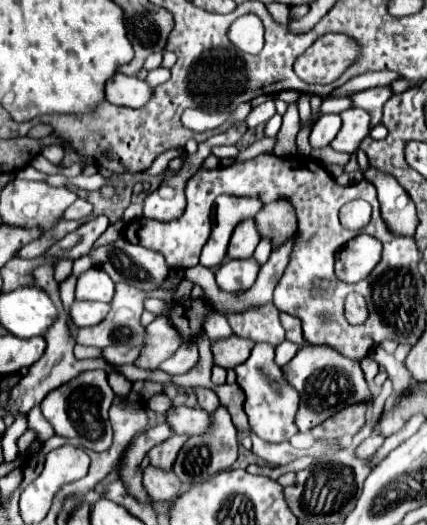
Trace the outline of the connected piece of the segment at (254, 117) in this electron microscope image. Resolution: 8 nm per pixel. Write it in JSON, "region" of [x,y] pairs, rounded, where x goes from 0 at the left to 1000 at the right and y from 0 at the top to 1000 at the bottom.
{"region":[[[623,190],[618,198],[590,206],[590,213],[576,221],[576,240],[581,244],[600,244],[609,236],[623,236],[637,221],[646,217],[646,206],[642,206],[642,190]]]}

